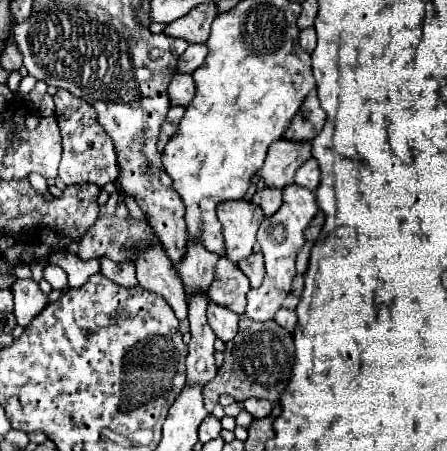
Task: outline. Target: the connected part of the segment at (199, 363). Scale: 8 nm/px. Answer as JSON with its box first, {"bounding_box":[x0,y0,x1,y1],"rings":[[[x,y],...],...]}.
{"bounding_box":[187,296,217,384],"rings":[[[187,296],[189,322],[191,322],[191,342],[187,354],[187,382],[207,384],[217,374],[215,366],[215,332],[207,324],[207,296]]]}

